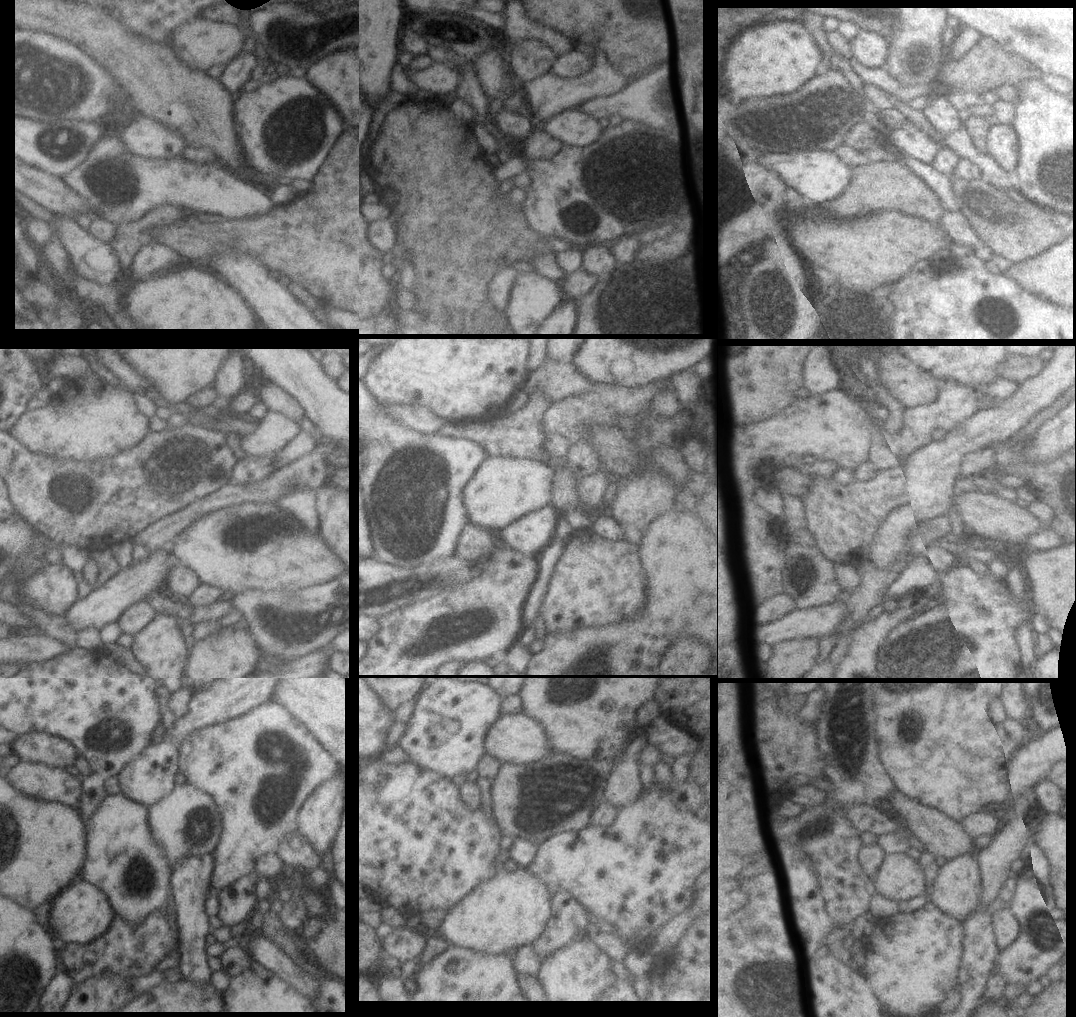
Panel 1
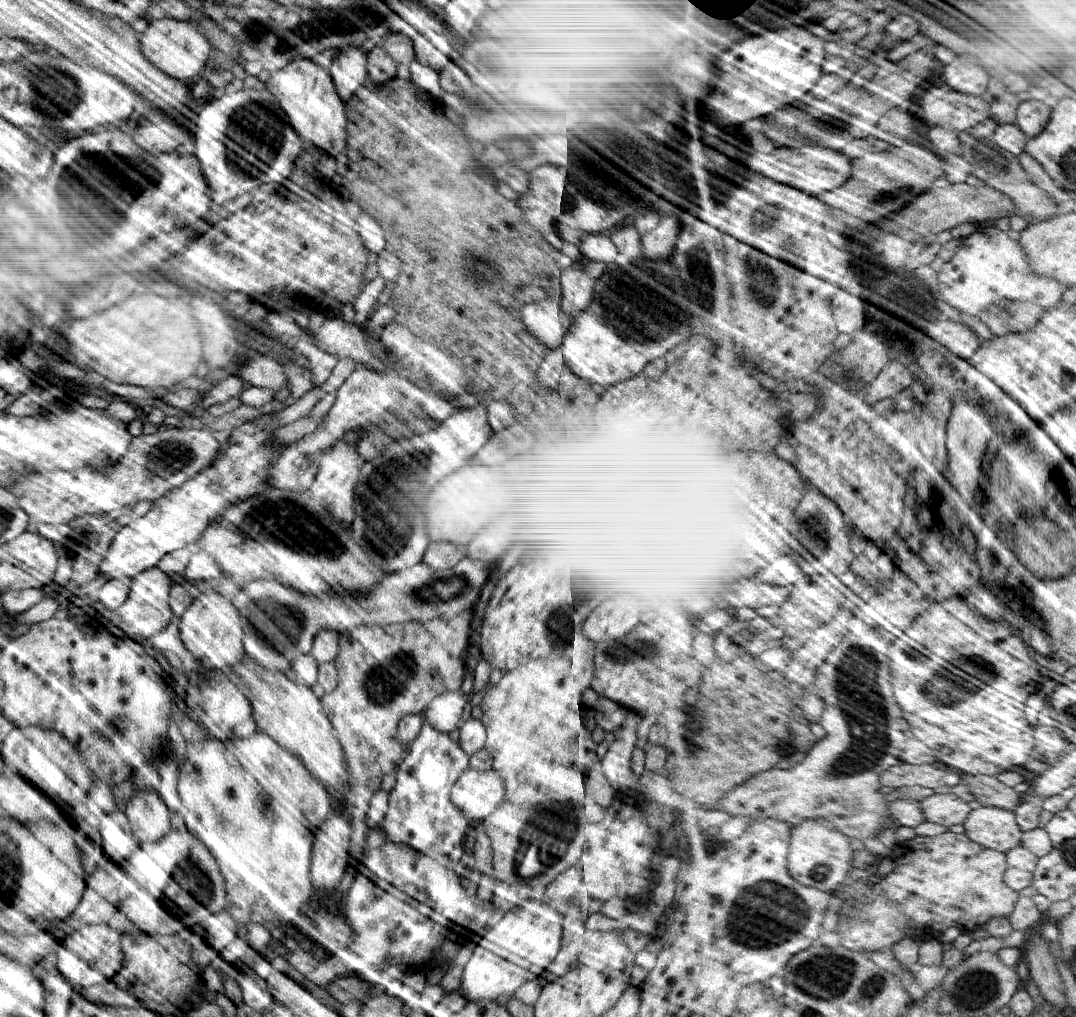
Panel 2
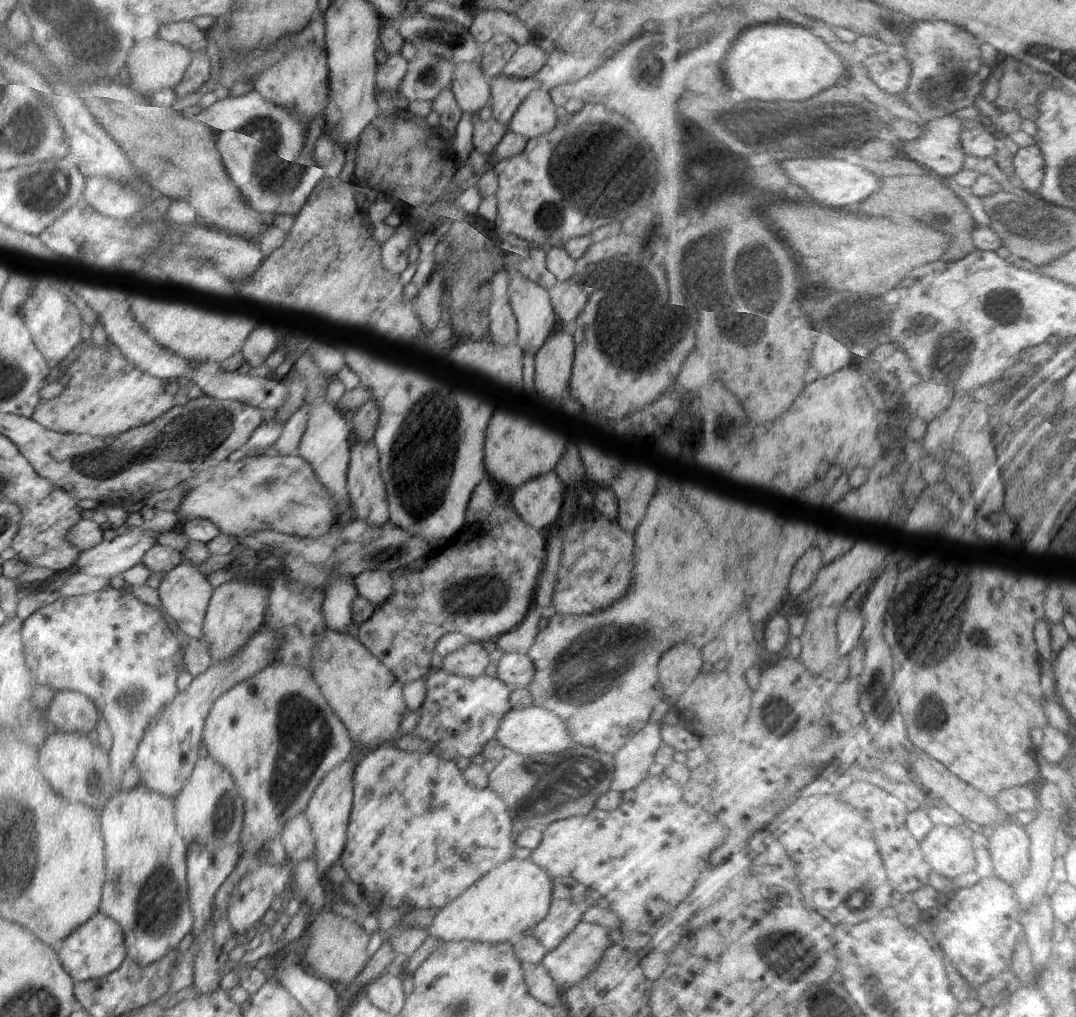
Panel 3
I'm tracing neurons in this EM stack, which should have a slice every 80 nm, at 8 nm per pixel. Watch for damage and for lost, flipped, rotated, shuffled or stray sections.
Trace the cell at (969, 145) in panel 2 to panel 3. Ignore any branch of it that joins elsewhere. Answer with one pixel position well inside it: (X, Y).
(1043, 233)

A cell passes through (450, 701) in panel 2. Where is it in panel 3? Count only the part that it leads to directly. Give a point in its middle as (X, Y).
(471, 660)

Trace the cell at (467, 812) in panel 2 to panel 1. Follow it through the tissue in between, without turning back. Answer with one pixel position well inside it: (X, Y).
(515, 738)

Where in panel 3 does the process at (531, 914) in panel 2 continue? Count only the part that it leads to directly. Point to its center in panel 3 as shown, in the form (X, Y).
(513, 897)

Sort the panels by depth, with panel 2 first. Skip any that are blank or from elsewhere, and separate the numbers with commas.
2, 1, 3

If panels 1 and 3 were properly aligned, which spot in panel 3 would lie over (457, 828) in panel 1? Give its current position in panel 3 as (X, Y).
(459, 818)

